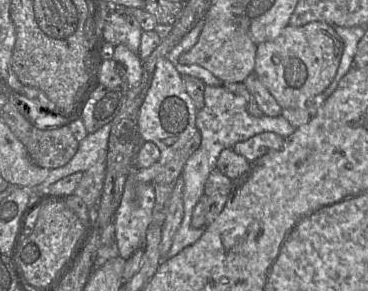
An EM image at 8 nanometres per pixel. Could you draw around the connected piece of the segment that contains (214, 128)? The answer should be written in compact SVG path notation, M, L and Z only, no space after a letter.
M208 86L204 91L205 106L198 110L196 117L197 129L201 132L200 147L189 157L184 167L183 206L184 217L177 230L166 258L173 257L187 246L194 244L203 235L205 228L194 228L191 225L192 215L196 204L204 196L205 184L210 172L217 167L220 153L226 148L234 148L236 143L245 141L262 132L274 132L286 138L295 128L281 114L277 117L263 115L254 117L246 108L246 100L236 95L224 86Z

